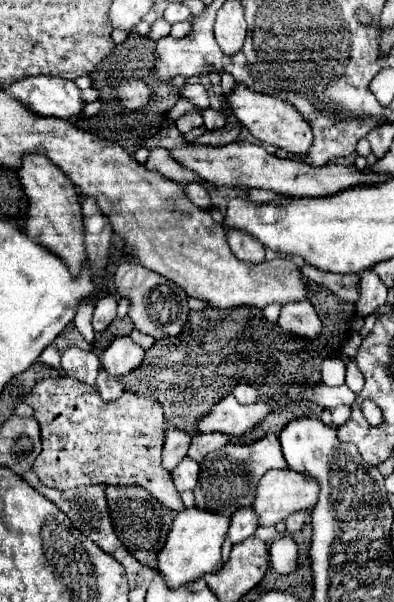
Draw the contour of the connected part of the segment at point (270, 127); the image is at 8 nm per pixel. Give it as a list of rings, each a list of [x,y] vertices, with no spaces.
[[[236,84],[234,92],[226,98],[228,104],[232,106],[234,116],[264,144],[276,146],[276,148],[286,148],[294,154],[306,154],[308,148],[312,146],[312,128],[310,124],[298,114],[296,108],[292,108],[288,102],[282,102],[274,96],[258,94],[248,90],[244,84]]]

